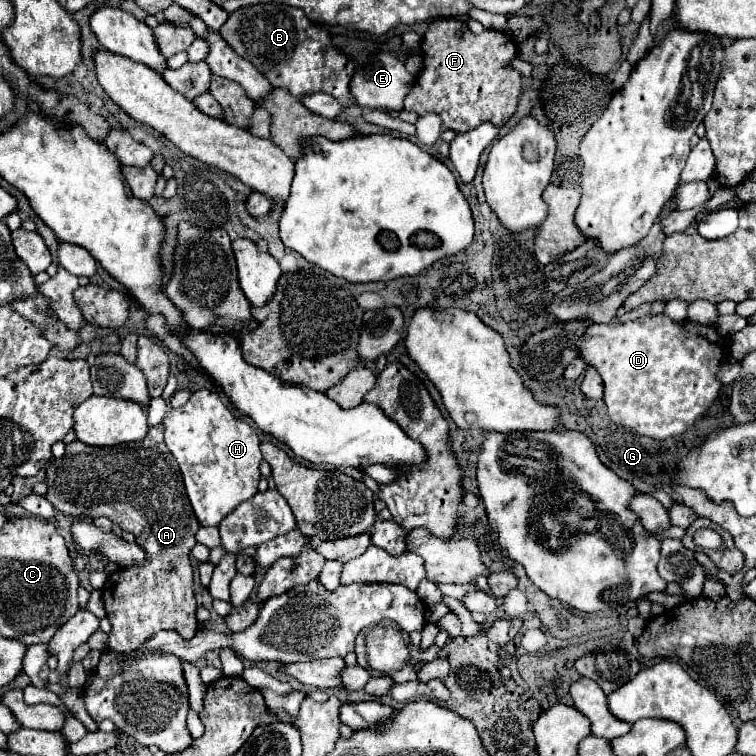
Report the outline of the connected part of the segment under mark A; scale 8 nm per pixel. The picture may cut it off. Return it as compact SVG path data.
M162 424L152 426L148 436L140 442L120 444L112 448L94 448L74 440L72 444L66 446L64 458L52 460L48 464L46 486L48 492L44 498L62 514L78 520L94 520L98 516L106 516L122 530L132 532L138 544L146 550L148 556L146 566L119 569L107 578L102 588L106 612L112 624L110 648L116 652L130 652L132 648L138 648L146 638L164 628L176 630L182 638L192 638L198 630L198 620L196 620L196 600L192 588L192 566L188 556L192 546L196 544L196 532L200 528L200 522L196 520L192 506L188 504L180 468L164 444L164 426Z

